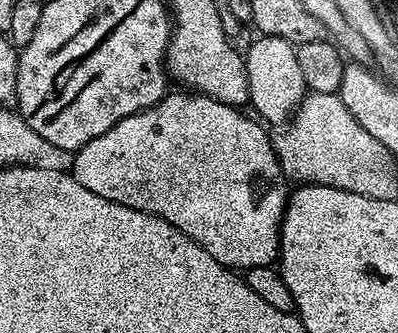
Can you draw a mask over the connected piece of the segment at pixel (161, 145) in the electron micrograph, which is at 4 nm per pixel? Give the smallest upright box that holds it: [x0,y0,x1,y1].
[70,90,289,270]

